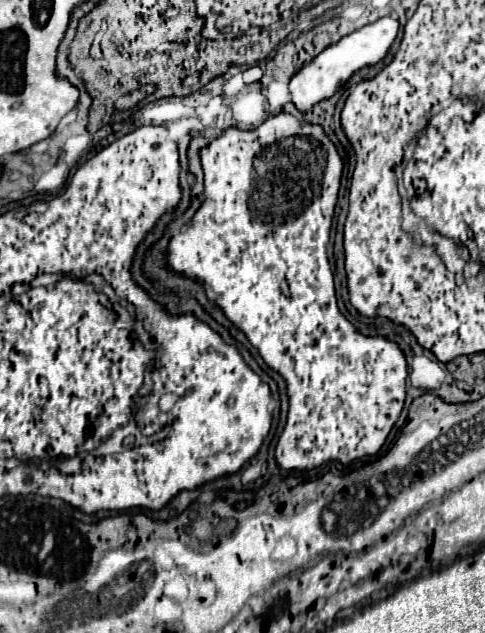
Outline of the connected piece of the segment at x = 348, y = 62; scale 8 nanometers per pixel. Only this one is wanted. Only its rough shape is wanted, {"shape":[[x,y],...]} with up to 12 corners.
{"shape":[[384,16],[326,48],[292,80],[300,112],[382,62],[398,36]]}

